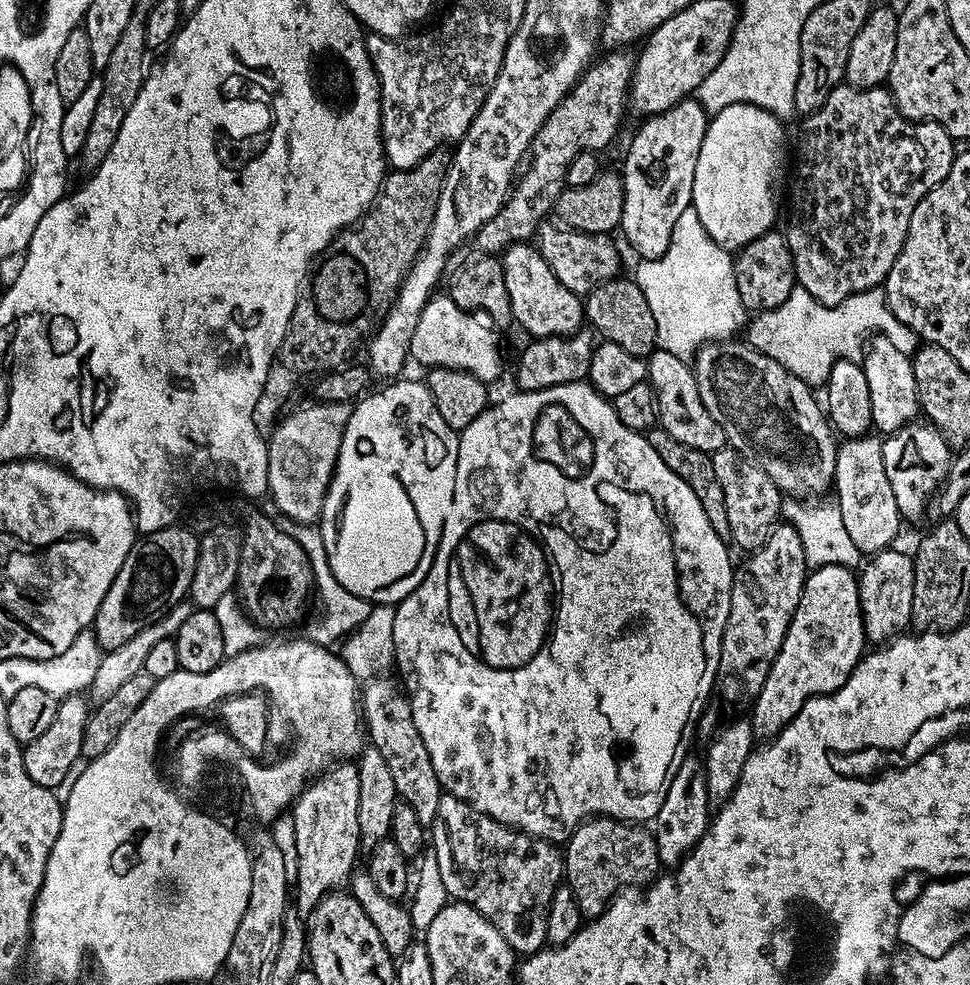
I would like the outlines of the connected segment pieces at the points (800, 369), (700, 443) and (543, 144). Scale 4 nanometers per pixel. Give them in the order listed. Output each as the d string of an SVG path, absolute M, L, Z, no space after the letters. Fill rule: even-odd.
M795 287L780 306L765 312L757 312L747 325L747 343L762 354L774 358L787 372L794 373L810 386L827 385L828 375L836 360L861 359L866 341L873 334L883 334L901 346L914 340L913 333L894 318L884 299L883 287L871 288L854 294L840 304L819 304L802 287Z
M657 347L651 356L647 357L648 379L656 395L656 418L659 427L670 434L670 438L678 438L685 446L694 446L694 450L706 453L717 452L728 444L726 434L718 422L714 422L714 414L706 410L702 402L702 394L698 394L696 373L690 364L680 358L668 354L666 350Z
M612 50L585 68L583 76L565 94L562 102L542 122L534 134L526 167L519 173L508 200L477 230L474 244L484 254L500 254L511 244L528 242L535 237L537 228L545 223L555 206L555 200L566 187L566 166L583 152L603 153L603 148L616 136L620 118L626 112L626 101L632 86L633 53L628 50Z

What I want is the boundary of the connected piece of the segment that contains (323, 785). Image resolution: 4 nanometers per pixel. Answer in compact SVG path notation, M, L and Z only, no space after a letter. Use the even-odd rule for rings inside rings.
M340 762L319 773L296 797L290 808L290 817L294 822L298 858L294 907L301 914L310 914L325 894L343 889L349 883L357 867L356 855L362 852L358 830L358 770L355 763Z

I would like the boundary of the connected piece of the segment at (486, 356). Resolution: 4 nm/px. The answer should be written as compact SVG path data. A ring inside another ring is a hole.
M436 294L422 310L422 318L418 318L414 338L410 338L410 356L413 361L424 364L425 369L453 368L474 374L479 380L493 382L504 368L500 340L495 334L479 315L463 312L447 294Z

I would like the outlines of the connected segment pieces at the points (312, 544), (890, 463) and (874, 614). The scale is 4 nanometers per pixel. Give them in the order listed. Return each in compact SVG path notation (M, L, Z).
M295 523L290 531L295 540L302 546L304 552L307 553L308 560L311 562L316 596L318 600L319 598L321 600L320 608L323 612L314 620L309 619L307 621L307 624L309 624L306 628L306 632L304 632L305 637L321 647L329 647L336 641L339 643L344 637L347 637L353 629L361 625L362 622L369 617L373 605L371 601L360 599L357 595L346 590L346 588L334 578L332 567L329 566L328 553L330 550L327 541L325 540L324 542L323 536L318 534L317 530L318 528L315 525Z
M927 422L901 424L897 432L889 432L883 437L882 462L886 462L886 478L890 478L898 510L905 521L920 520L924 512L926 516L932 497L948 477L953 455L953 449L948 447L942 434Z
M899 547L885 548L871 557L868 565L865 563L859 569L858 579L860 581L860 609L864 619L864 634L873 645L880 646L885 642L901 635L904 627L912 624L912 607L914 606L914 562L909 553L899 552Z

